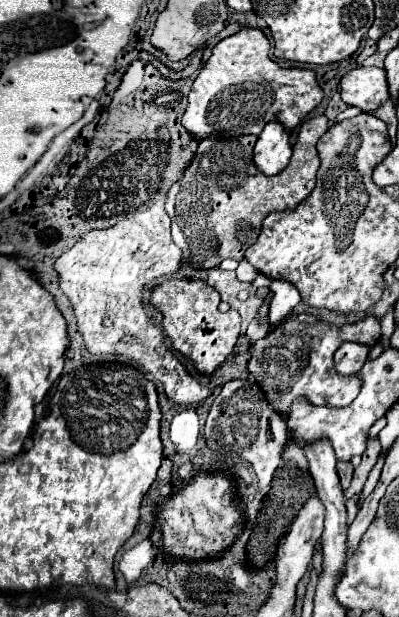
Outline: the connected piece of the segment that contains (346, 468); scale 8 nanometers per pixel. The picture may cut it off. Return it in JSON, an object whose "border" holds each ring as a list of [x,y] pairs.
{"border":[[[337,462],[337,472],[339,472],[339,478],[341,478],[341,486],[349,486],[351,474],[353,474],[351,462]]]}

